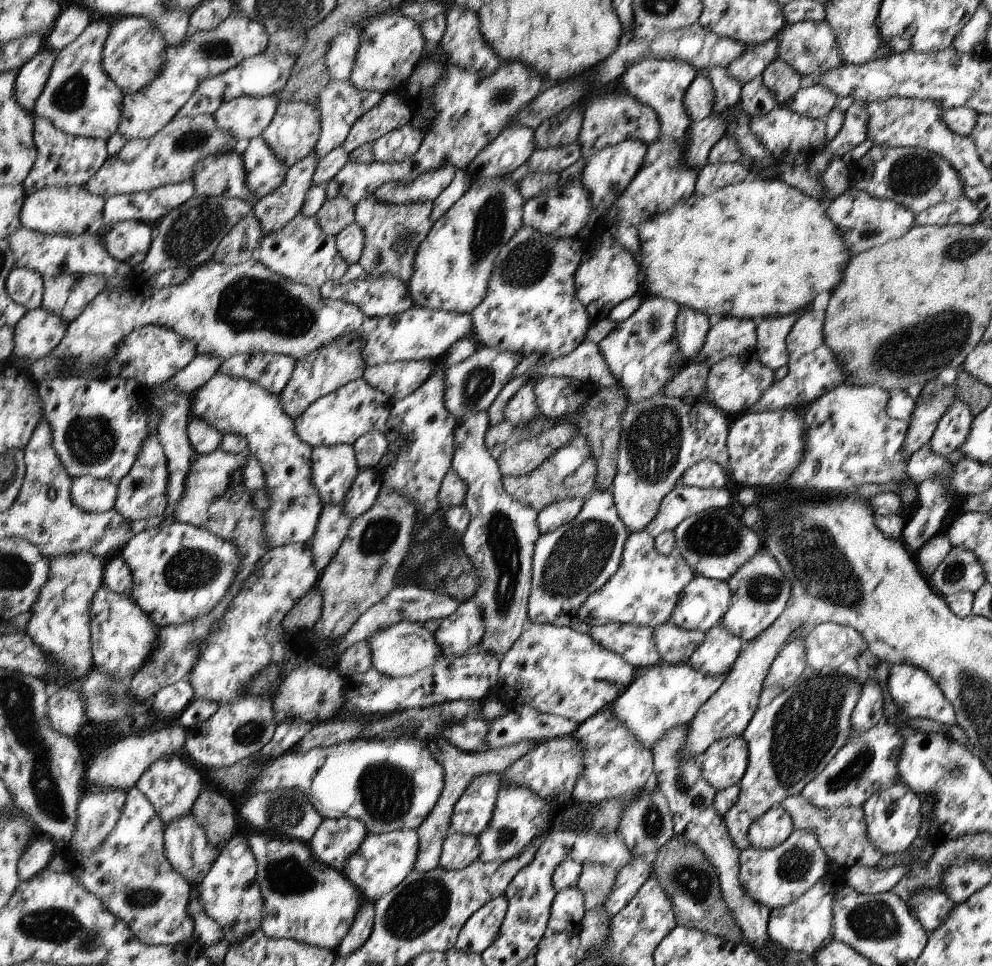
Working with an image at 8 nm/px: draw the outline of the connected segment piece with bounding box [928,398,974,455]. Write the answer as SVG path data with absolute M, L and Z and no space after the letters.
M956 398L951 402L951 408L943 414L942 420L928 442L931 450L937 455L947 455L958 450L970 432L973 414L969 406Z

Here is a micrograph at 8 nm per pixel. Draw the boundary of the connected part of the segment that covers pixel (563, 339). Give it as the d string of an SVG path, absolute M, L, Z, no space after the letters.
M523 227L506 242L496 257L495 270L487 288L487 297L471 312L474 338L482 346L498 348L500 351L520 352L522 359L534 353L543 353L538 365L547 365L555 358L566 357L575 352L587 338L591 319L585 306L576 296L575 274L586 253L579 238L557 239L542 234L532 227Z

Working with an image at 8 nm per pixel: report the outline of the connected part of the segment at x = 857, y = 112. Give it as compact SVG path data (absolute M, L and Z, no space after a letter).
M854 101L845 111L842 128L825 149L807 166L809 173L822 176L833 156L843 157L867 137L867 103Z

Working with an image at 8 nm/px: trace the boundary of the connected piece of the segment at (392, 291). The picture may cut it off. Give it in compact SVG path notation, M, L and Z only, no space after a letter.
M359 262L348 265L346 272L341 277L326 281L318 289L325 299L357 304L368 317L400 314L414 305L405 282L398 277L373 277Z

